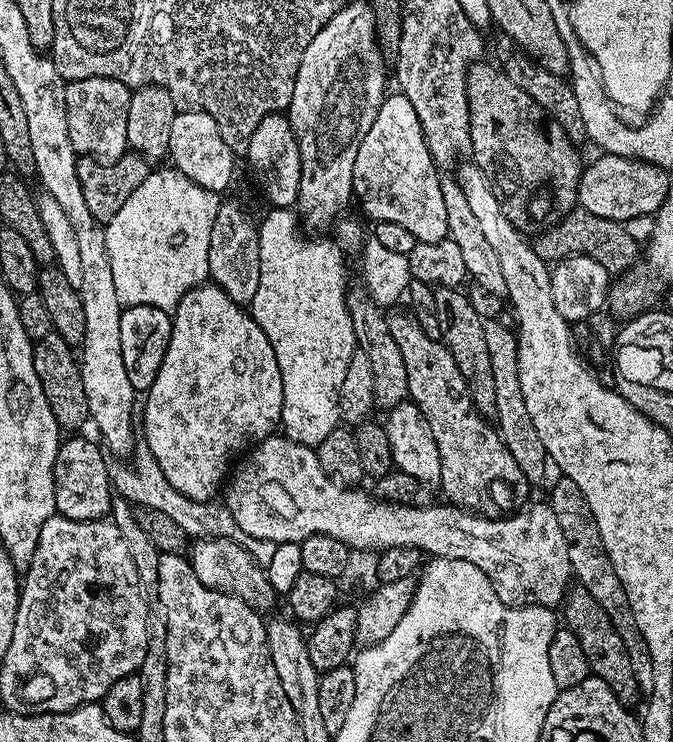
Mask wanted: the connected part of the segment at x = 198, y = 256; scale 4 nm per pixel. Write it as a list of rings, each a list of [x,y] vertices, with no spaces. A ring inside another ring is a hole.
[[[160,166],[149,171],[148,177],[134,189],[130,198],[122,202],[122,210],[118,210],[118,214],[114,214],[114,218],[104,228],[110,274],[113,275],[114,290],[121,305],[172,310],[189,290],[201,287],[209,279],[210,230],[214,230],[214,218],[221,203],[221,197],[217,193],[190,182],[184,174],[171,166]]]

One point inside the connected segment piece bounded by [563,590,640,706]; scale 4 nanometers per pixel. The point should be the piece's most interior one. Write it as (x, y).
(608, 657)

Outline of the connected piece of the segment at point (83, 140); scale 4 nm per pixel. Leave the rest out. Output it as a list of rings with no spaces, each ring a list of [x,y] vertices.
[[[82,78],[73,80],[64,89],[66,94],[66,126],[72,150],[80,156],[93,156],[104,164],[114,164],[129,151],[126,138],[126,118],[130,110],[131,90],[112,78]]]

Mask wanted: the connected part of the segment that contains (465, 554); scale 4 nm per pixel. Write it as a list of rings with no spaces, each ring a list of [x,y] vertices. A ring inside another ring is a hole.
[[[440,502],[433,503],[430,506],[426,506],[426,542],[428,546],[432,546],[428,554],[431,557],[437,556],[449,556],[455,560],[469,560],[474,562],[476,566],[481,568],[486,575],[488,575],[492,580],[492,585],[498,589],[500,596],[503,600],[508,601],[509,604],[513,606],[523,606],[525,604],[539,604],[541,608],[555,609],[556,604],[563,605],[565,603],[566,597],[569,595],[570,587],[568,588],[568,583],[573,583],[574,577],[572,574],[572,559],[568,553],[568,543],[566,538],[562,534],[562,526],[558,526],[558,518],[554,514],[554,510],[547,503],[536,504],[533,506],[529,512],[517,511],[515,514],[517,516],[512,516],[509,520],[492,520],[496,518],[481,518],[479,515],[473,514],[471,511],[465,510],[459,506],[453,506],[446,502],[446,512],[444,512],[444,502],[442,502],[442,512],[440,512]]]

